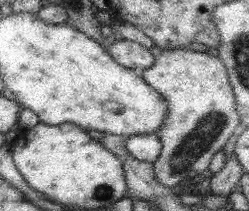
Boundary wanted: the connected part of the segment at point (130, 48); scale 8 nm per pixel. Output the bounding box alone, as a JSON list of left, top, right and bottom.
[106,39,154,72]

